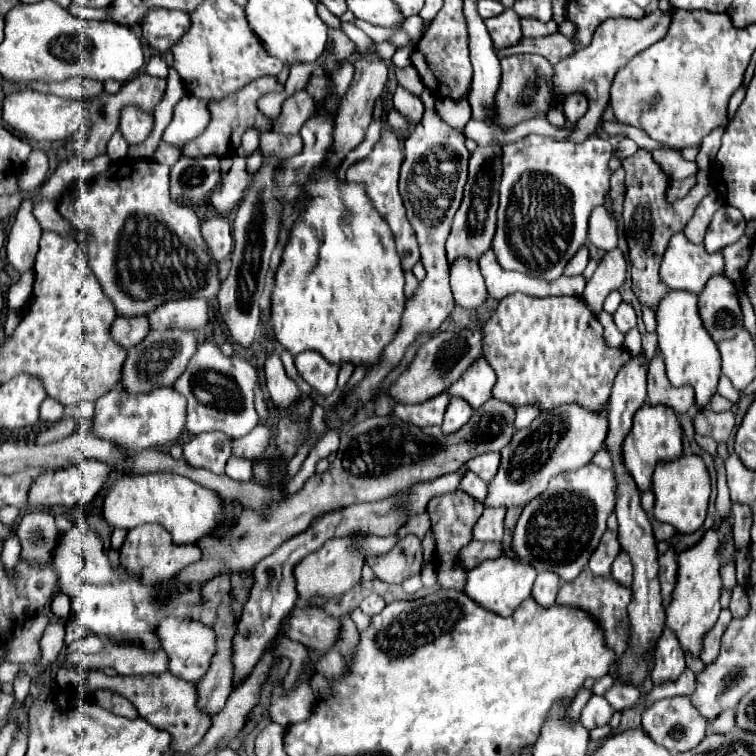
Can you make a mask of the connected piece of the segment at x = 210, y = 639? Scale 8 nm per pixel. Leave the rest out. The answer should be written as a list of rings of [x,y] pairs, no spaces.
[[[166,617],[164,621],[160,621],[158,633],[160,633],[162,649],[168,653],[170,659],[170,673],[184,681],[198,683],[206,675],[208,667],[212,665],[212,657],[216,655],[214,629],[200,621],[176,621],[174,617]]]

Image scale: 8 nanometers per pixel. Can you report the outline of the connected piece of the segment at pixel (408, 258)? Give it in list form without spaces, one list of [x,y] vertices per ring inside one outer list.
[[[386,125],[380,133],[378,143],[374,145],[372,153],[368,157],[364,157],[362,161],[354,163],[348,171],[346,171],[346,181],[348,183],[358,183],[364,185],[368,199],[372,201],[372,205],[378,209],[378,213],[384,217],[384,221],[390,225],[394,239],[396,239],[396,247],[402,259],[402,269],[410,271],[414,267],[414,263],[420,261],[420,249],[418,249],[418,241],[416,241],[416,233],[410,227],[408,219],[406,219],[406,209],[402,205],[402,197],[398,193],[398,173],[400,173],[400,165],[402,165],[402,151],[400,151],[400,143],[398,137],[394,135],[394,131]]]

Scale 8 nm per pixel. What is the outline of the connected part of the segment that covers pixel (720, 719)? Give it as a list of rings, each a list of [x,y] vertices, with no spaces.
[[[725,710],[711,723],[712,733],[726,733],[736,725],[736,715],[733,710]]]

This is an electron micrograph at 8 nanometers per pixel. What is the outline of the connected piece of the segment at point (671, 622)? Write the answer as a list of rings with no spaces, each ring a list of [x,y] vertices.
[[[728,521],[720,523],[720,529],[708,529],[704,537],[690,549],[682,551],[678,555],[680,561],[680,581],[676,583],[676,589],[672,593],[672,603],[666,609],[666,627],[678,637],[678,643],[684,653],[690,653],[692,657],[700,659],[700,653],[704,649],[704,637],[712,631],[718,613],[720,613],[720,563],[730,559],[734,555],[732,545],[732,525]]]

